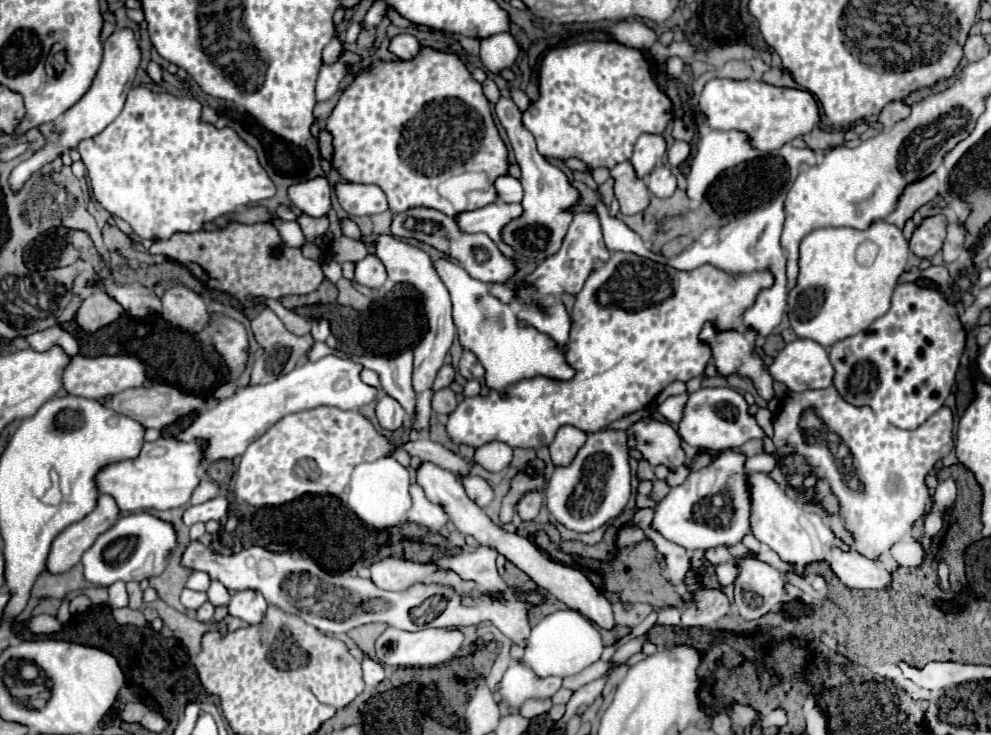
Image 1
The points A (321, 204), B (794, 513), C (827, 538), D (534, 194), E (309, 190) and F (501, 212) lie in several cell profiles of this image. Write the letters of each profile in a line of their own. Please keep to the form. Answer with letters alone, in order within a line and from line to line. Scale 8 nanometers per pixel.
A E
B C
D
F

